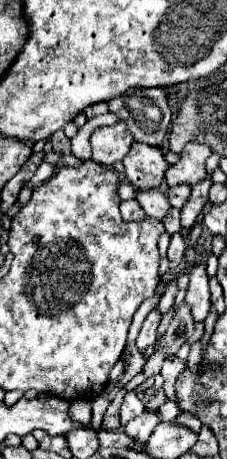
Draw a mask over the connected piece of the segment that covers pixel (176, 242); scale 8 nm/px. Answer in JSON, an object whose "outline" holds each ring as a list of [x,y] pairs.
{"outline":[[[177,233],[170,238],[169,244],[169,261],[171,261],[171,269],[177,269],[181,263],[185,252],[185,239],[183,235]]]}

